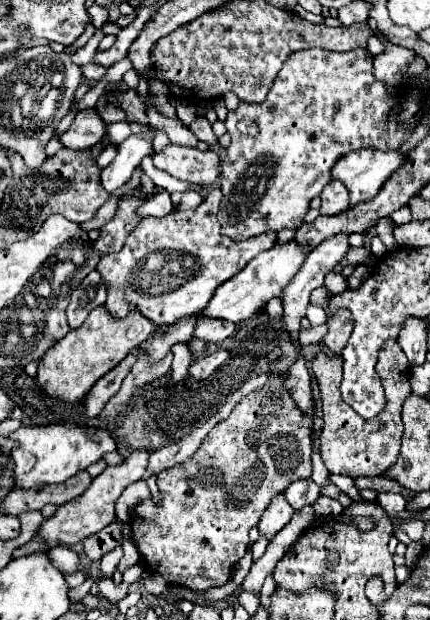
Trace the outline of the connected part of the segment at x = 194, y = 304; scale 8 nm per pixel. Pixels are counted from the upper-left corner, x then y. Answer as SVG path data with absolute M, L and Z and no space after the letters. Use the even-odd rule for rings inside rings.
M211 187L195 209L175 209L165 217L145 217L127 237L121 251L101 257L97 271L101 271L107 283L105 303L111 315L125 317L133 307L155 323L175 323L175 319L195 315L207 307L219 283L237 275L255 255L277 243L275 231L267 231L239 243L227 239L217 221L221 197L223 193L219 187ZM149 257L155 257L157 261L153 269L147 267Z

